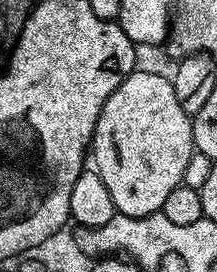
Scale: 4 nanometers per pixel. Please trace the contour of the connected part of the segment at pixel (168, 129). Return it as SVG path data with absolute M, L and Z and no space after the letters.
M134 71L124 82L118 86L114 91L114 95L110 95L110 99L106 99L106 107L102 107L102 115L98 115L98 123L96 130L92 136L92 143L90 146L91 160L96 160L94 171L102 179L102 183L106 183L106 191L110 191L110 199L114 199L114 207L117 214L122 217L149 217L152 213L159 213L165 207L164 204L172 197L172 192L176 188L181 188L184 180L184 172L190 157L194 152L192 144L192 117L182 109L181 104L178 103L178 98L174 93L172 81L166 76L163 77L160 73L140 73L141 71Z

